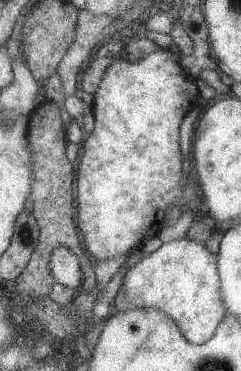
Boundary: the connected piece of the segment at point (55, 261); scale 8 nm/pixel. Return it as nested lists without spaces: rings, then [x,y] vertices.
[[[59,246],[51,258],[51,266],[58,283],[80,290],[84,279],[81,260],[74,249]]]

